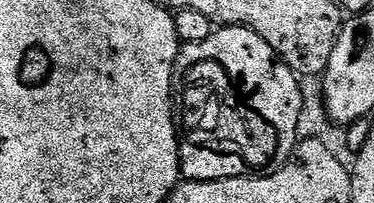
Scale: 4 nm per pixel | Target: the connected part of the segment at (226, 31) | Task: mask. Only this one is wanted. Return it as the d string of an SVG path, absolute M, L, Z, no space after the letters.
M221 26L213 31L211 38L203 42L186 44L173 67L173 115L179 129L179 147L181 149L181 174L185 180L226 180L240 176L264 176L278 172L293 157L293 150L299 143L297 131L301 128L301 84L297 73L286 66L281 57L258 32L240 26Z

